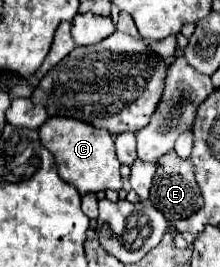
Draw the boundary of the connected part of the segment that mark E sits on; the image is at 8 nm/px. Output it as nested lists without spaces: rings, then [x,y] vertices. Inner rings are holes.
[[[173,152],[159,158],[157,164],[159,164],[159,172],[155,172],[151,194],[149,194],[151,204],[155,208],[159,208],[159,212],[163,212],[163,216],[167,216],[169,222],[183,220],[183,218],[195,214],[203,206],[203,198],[201,198],[201,192],[199,192],[199,186],[197,186],[197,180],[195,180],[193,164],[189,160],[179,158]]]

